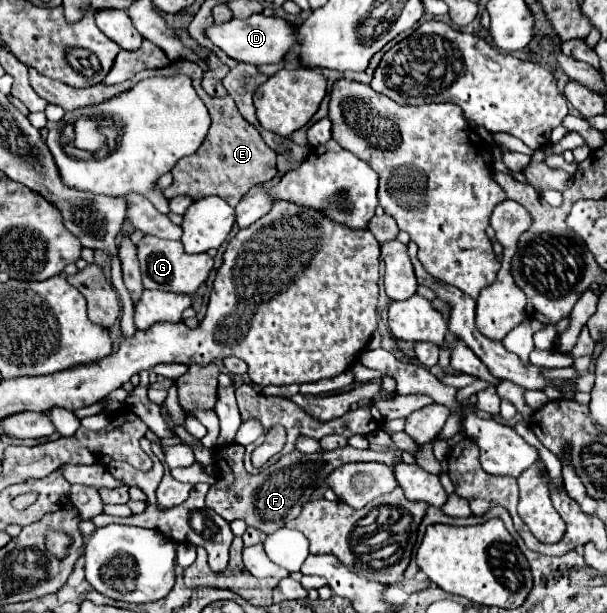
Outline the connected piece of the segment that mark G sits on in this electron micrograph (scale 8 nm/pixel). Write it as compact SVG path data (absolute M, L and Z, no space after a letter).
M144 236L138 244L138 260L142 270L142 284L154 290L168 290L180 294L194 294L196 288L208 278L214 262L208 254L186 254L182 242Z

